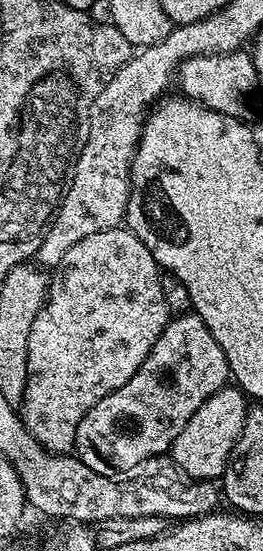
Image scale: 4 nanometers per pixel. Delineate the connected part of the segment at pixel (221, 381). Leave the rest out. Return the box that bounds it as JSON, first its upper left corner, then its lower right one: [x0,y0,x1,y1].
[74,314,230,478]

